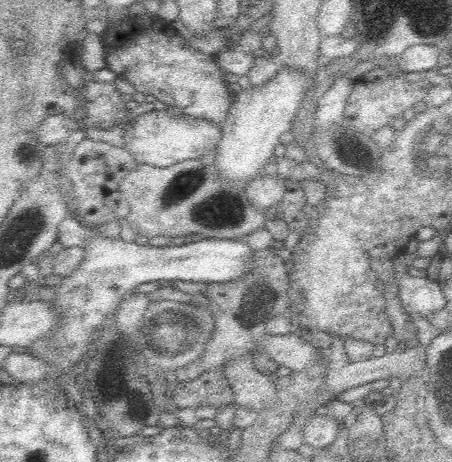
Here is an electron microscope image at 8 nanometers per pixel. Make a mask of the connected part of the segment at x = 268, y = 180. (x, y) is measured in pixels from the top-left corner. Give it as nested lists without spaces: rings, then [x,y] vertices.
[[[265,173],[253,176],[250,182],[245,184],[247,198],[256,207],[266,210],[274,204],[282,201],[286,191],[285,180],[280,175],[267,175]]]

